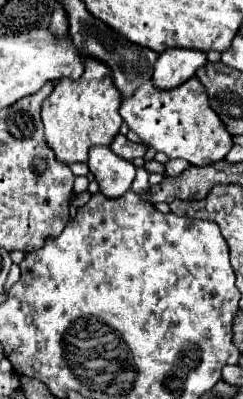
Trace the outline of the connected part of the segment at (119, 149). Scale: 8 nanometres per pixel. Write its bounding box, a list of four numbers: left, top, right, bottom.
[109,134,147,160]

